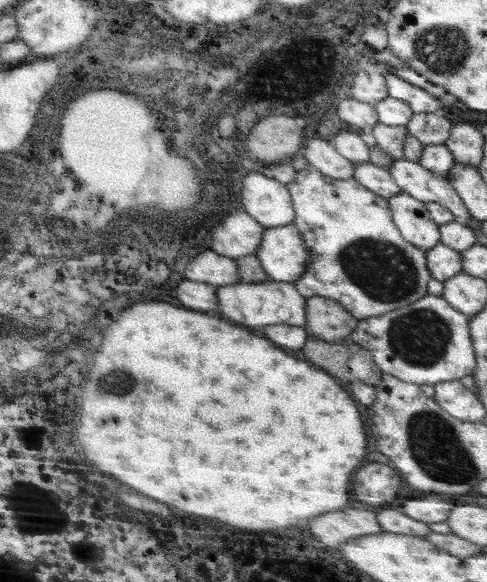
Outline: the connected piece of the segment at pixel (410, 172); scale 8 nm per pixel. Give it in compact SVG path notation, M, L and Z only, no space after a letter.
M406 158L394 160L388 168L388 174L392 176L394 184L402 190L402 194L410 194L412 198L424 204L438 202L446 210L450 210L450 214L454 214L454 218L462 224L470 218L466 206L456 196L454 188L444 178L422 168L418 162L410 162Z

